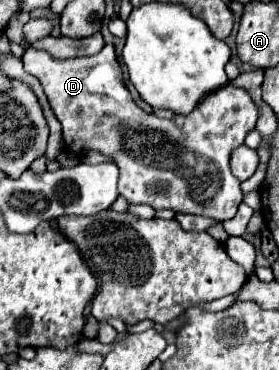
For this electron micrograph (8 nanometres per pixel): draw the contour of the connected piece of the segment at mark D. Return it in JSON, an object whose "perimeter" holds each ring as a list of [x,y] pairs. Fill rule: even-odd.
{"perimeter":[[[106,44],[94,56],[68,58],[68,60],[52,60],[52,56],[44,50],[28,48],[24,58],[24,70],[36,76],[48,96],[48,102],[62,124],[62,138],[70,152],[86,154],[96,150],[116,162],[120,168],[120,194],[132,204],[148,204],[154,210],[170,208],[174,212],[184,214],[200,214],[216,218],[224,222],[232,218],[242,202],[242,190],[236,176],[230,172],[230,154],[234,148],[244,144],[248,132],[256,128],[260,108],[252,100],[250,92],[244,88],[236,88],[232,84],[222,86],[220,90],[208,94],[196,110],[188,116],[174,116],[172,120],[158,118],[154,114],[146,114],[138,108],[124,86],[122,68],[116,60],[116,52],[112,44]]]}

